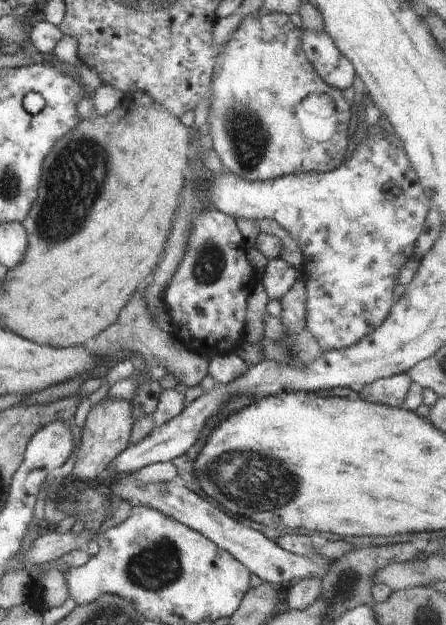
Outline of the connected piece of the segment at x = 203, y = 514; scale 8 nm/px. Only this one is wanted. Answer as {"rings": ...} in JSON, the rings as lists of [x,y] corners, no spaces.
{"rings":[[[123,475],[113,481],[108,488],[109,494],[121,497],[122,500],[128,500],[132,505],[145,504],[155,508],[186,525],[194,532],[204,535],[210,542],[213,542],[219,549],[228,551],[244,568],[257,575],[268,584],[278,583],[289,587],[298,581],[310,577],[323,578],[329,573],[332,560],[320,554],[304,556],[294,554],[281,549],[277,543],[267,539],[260,531],[254,531],[250,527],[230,519],[224,511],[220,511],[216,505],[208,503],[206,499],[200,498],[196,493],[188,490],[186,487],[178,486],[175,481],[158,482],[150,484],[141,484],[137,475]]]}

